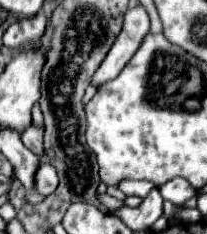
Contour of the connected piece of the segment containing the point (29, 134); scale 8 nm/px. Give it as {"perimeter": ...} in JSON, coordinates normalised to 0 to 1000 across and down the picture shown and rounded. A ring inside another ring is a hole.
{"perimeter":[[[140,538],[111,573],[101,573],[101,598],[111,615],[169,650],[179,667],[208,658],[208,556],[198,547],[169,547],[169,538]]]}

